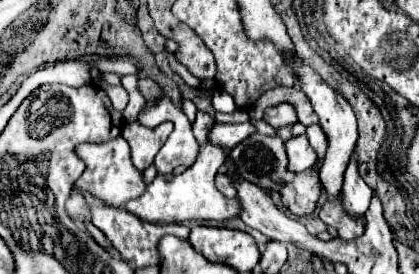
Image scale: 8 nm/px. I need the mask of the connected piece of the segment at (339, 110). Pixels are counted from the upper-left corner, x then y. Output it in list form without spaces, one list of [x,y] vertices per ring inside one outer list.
[[[295,57],[291,61],[291,69],[297,75],[303,93],[309,97],[309,101],[311,101],[311,105],[313,105],[317,117],[319,117],[321,129],[327,135],[327,153],[325,153],[319,177],[321,177],[321,183],[323,183],[323,189],[325,189],[327,197],[337,197],[341,193],[343,173],[345,173],[345,169],[347,169],[347,165],[351,161],[351,155],[353,155],[353,149],[355,149],[355,141],[357,141],[357,119],[355,119],[355,113],[353,113],[351,105],[337,91],[329,89],[319,77],[315,77],[315,73],[307,65],[303,65],[299,61],[299,57]]]

